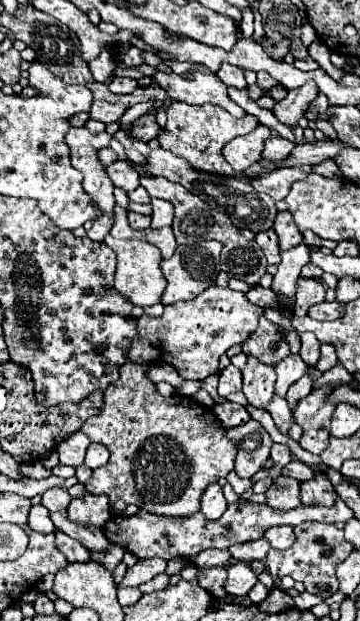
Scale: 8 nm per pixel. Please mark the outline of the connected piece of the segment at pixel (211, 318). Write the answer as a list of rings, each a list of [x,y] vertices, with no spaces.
[[[212,285],[192,301],[178,301],[170,307],[166,305],[164,315],[156,317],[156,323],[154,317],[142,315],[138,319],[138,335],[132,343],[128,359],[153,362],[160,359],[162,353],[164,357],[168,357],[162,361],[172,363],[178,369],[180,377],[206,379],[208,375],[218,373],[218,361],[232,345],[244,343],[254,333],[260,317],[262,309],[258,305],[252,305],[244,297],[244,293],[232,291],[230,287]]]

